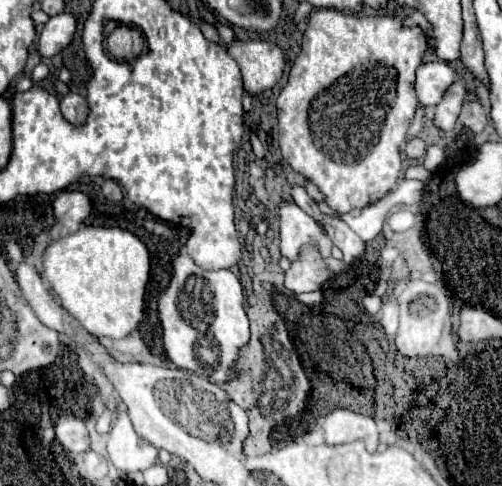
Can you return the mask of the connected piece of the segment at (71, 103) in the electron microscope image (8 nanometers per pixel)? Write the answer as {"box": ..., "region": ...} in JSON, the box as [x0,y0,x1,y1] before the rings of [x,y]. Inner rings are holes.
{"box":[61,93,89,125],"region":[[[67,93],[61,97],[61,113],[69,123],[81,125],[89,115],[89,105],[79,93]]]}

